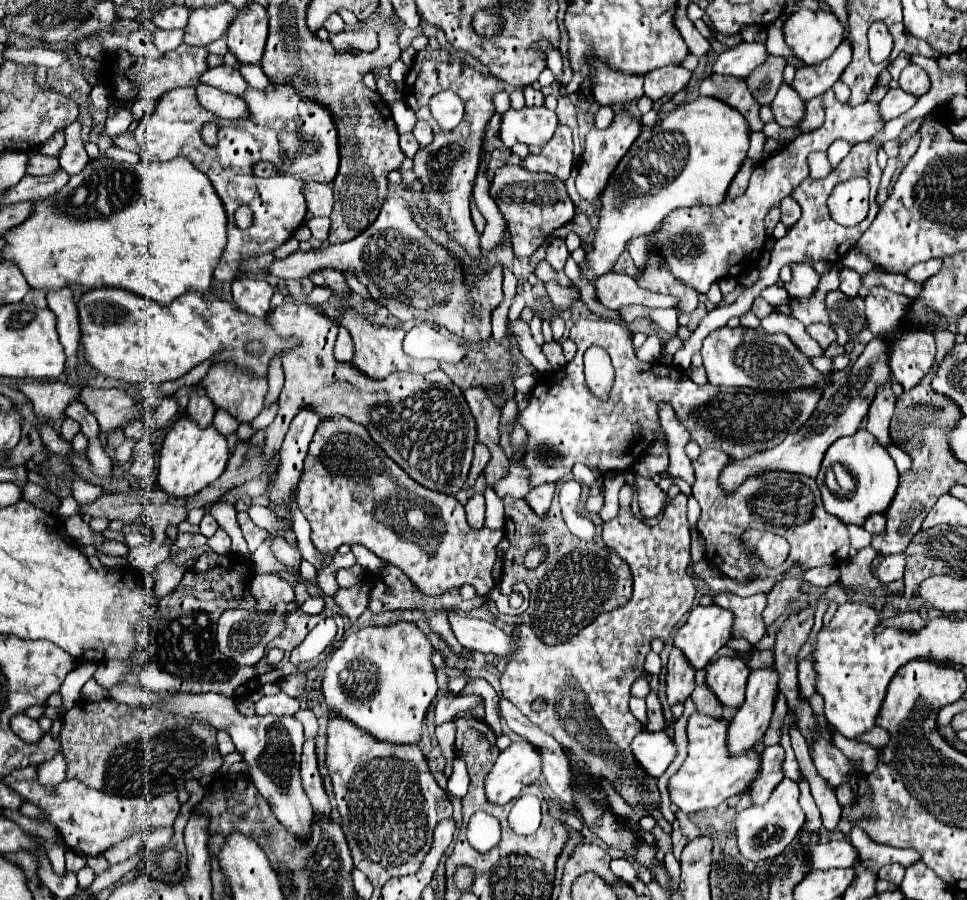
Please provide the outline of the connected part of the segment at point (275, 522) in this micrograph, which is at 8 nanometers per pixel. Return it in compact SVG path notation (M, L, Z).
M251 505L248 509L248 513L257 526L267 529L267 531L273 531L283 526L282 521L276 518L267 507Z

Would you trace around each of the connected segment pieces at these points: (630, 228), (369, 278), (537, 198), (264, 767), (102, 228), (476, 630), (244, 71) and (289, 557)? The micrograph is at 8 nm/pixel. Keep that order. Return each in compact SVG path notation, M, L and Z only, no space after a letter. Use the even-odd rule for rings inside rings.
M697 97L695 101L683 103L673 113L667 113L657 127L643 127L641 135L629 149L629 153L621 159L617 169L611 175L609 187L605 195L601 195L601 221L595 231L593 249L587 253L587 267L581 267L583 275L595 279L603 273L613 271L613 265L625 243L637 235L653 233L661 221L679 207L695 207L695 205L717 205L725 199L727 187L735 173L741 169L747 149L749 149L751 127L747 119L731 105L721 103L715 97Z
M387 197L377 221L365 229L357 239L329 245L323 249L311 249L307 253L297 251L287 259L279 261L269 267L269 273L283 279L301 279L309 277L321 269L337 269L341 273L349 273L357 277L371 293L371 297L389 309L399 321L421 319L425 323L435 323L447 327L449 331L463 335L471 341L489 339L491 335L491 311L501 303L501 281L503 271L501 267L493 267L485 273L479 281L479 293L473 291L469 297L461 267L453 261L445 249L435 245L429 235L425 235L411 217L409 205L401 197ZM479 311L479 317L473 313Z
M503 165L495 171L491 195L503 213L509 235L513 241L513 251L519 257L531 255L547 235L551 235L557 227L571 221L575 215L575 205L567 195L565 183L549 173L533 173L523 169L521 165Z
M203 693L203 695L181 695L169 697L159 705L159 713L177 713L183 717L193 717L199 721L211 723L215 729L223 729L233 737L237 751L243 761L249 765L249 777L257 785L257 791L267 799L275 817L289 829L289 833L305 837L309 835L309 819L313 817L313 807L303 791L299 775L299 759L303 745L303 727L295 717L277 717L277 715L253 715L247 717L237 711L235 699L221 693Z
M99 157L95 161L89 161L87 167L69 179L69 183L55 193L51 199L39 199L35 203L33 215L21 223L21 227L5 233L7 247L3 249L3 259L11 259L19 265L21 273L25 275L27 283L35 289L61 289L61 287L73 287L73 293L79 297L81 293L93 289L93 287L121 287L131 293L137 293L145 299L153 299L161 305L173 303L179 295L187 291L211 291L211 281L213 281L213 271L219 265L219 259L225 251L227 243L227 213L223 209L223 201L215 193L209 177L205 177L189 159L185 157L175 157L171 161L139 161L137 165L129 163L115 163L109 157Z
M451 611L449 623L451 623L451 629L453 629L457 641L467 651L493 653L499 657L511 657L517 651L515 635L507 635L503 629L499 629L491 621L461 617L455 611Z
M241 65L239 73L241 73L243 79L245 79L249 85L253 85L255 89L267 89L267 87L271 85L271 81L269 81L267 75L263 73L261 65L257 65L257 67L253 67L253 65Z
M276 537L272 541L270 549L277 560L279 560L279 563L283 563L283 565L287 565L287 567L291 567L291 565L293 565L293 567L299 565L298 550L295 547L291 547L291 545L287 545L285 539Z

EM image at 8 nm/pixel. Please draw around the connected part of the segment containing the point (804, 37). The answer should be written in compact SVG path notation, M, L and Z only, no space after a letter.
M819 7L817 11L799 9L785 21L785 41L793 53L805 61L805 65L827 59L843 41L843 25L837 15Z

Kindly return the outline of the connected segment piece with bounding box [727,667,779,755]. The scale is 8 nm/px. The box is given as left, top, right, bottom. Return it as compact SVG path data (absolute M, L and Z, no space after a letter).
M765 667L765 669L757 669L757 671L749 673L745 703L737 709L737 713L735 713L735 717L731 719L731 725L729 725L727 743L729 743L731 755L737 755L737 753L753 747L765 735L769 721L771 721L771 713L773 713L777 695L779 695L779 675L777 675L775 667Z

